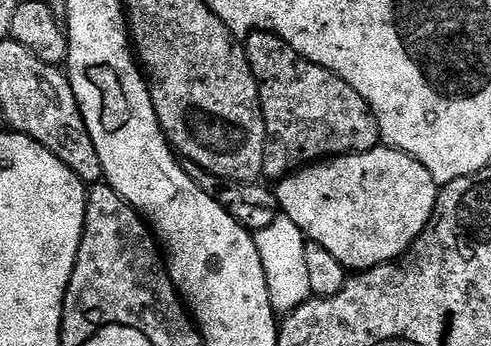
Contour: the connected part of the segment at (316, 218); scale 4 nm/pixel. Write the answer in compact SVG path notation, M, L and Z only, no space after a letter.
M383 144L365 154L321 160L275 183L279 213L294 220L308 242L317 242L352 272L401 258L434 212L435 180L410 156Z

